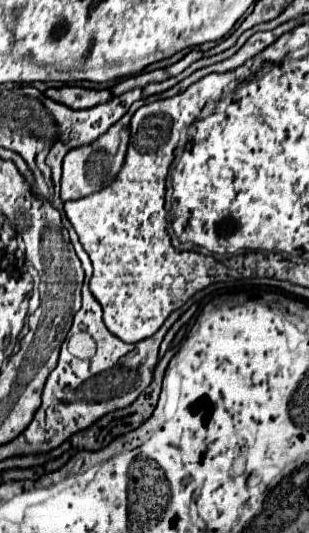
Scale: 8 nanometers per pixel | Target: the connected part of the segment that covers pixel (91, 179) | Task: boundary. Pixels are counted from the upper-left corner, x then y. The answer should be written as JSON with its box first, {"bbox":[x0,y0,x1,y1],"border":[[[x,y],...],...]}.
{"bbox":[60,135,128,201],"border":[[[102,135],[100,141],[92,141],[88,145],[82,145],[78,149],[68,151],[68,155],[64,157],[62,179],[60,179],[60,197],[62,197],[62,201],[72,201],[72,199],[86,197],[90,193],[100,191],[102,187],[108,187],[114,181],[114,177],[118,175],[118,171],[124,165],[128,135],[118,135],[118,137],[110,135],[106,139],[108,141],[104,141],[104,135]]]}

